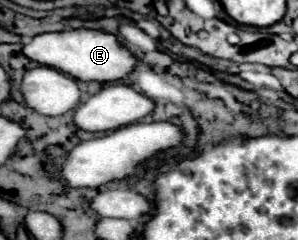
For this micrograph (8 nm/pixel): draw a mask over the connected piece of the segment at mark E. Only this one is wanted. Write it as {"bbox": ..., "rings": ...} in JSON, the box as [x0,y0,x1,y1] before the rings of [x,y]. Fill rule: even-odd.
{"bbox":[22,30,136,82],"rings":[[[68,30],[68,32],[40,34],[22,46],[22,54],[28,60],[38,62],[42,66],[58,68],[60,72],[76,80],[98,80],[98,82],[116,82],[128,76],[136,64],[134,56],[118,44],[116,36],[96,30]]]}

